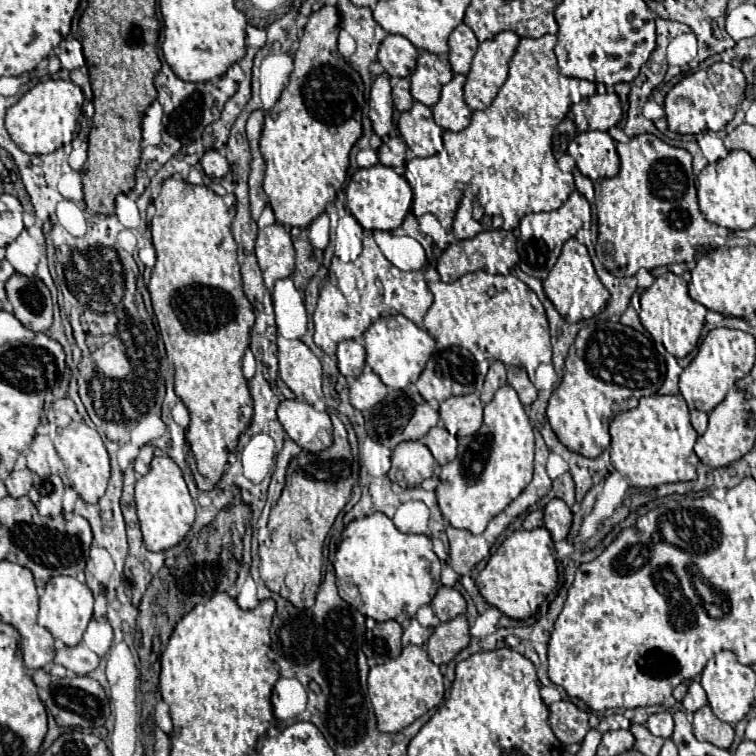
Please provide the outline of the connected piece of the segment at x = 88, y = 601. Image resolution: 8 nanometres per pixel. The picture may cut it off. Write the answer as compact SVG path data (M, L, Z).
M55 576L47 582L45 594L39 600L39 626L47 628L53 638L61 640L67 646L77 646L83 638L83 632L93 616L93 594L91 590L71 576Z

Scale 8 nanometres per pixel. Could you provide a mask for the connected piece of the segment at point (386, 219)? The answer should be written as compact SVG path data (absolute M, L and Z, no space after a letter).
M375 164L371 168L359 168L351 176L351 182L347 186L347 206L365 230L391 232L399 228L403 218L411 210L411 200L413 200L413 192L411 192L409 182L403 176L395 174L393 168L383 166L383 164Z

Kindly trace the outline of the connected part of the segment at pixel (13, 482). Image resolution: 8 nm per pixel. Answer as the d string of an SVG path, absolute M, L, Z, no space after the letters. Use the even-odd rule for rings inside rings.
M23 468L23 470L13 470L13 472L7 476L5 486L7 486L9 496L13 496L13 498L27 496L27 492L29 492L31 486L33 486L33 472L27 470L27 468Z

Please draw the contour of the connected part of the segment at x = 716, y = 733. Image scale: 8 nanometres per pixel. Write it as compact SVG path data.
M703 706L701 710L695 712L695 718L693 718L693 730L695 730L695 736L703 742L711 742L715 744L717 748L729 748L733 744L733 726L727 724L727 722L721 722L709 706Z

